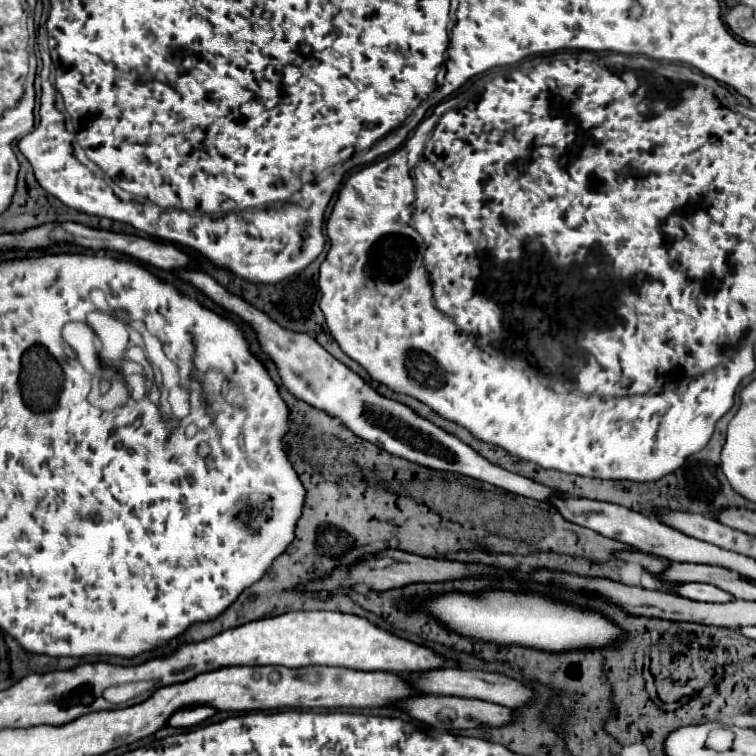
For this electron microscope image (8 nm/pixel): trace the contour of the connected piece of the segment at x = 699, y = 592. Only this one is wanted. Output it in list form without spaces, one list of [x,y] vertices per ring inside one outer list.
[[[684,583],[678,585],[678,593],[686,599],[694,599],[694,601],[706,601],[706,603],[728,603],[734,601],[734,597],[714,585],[708,583]]]

